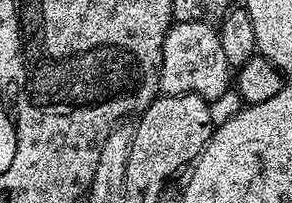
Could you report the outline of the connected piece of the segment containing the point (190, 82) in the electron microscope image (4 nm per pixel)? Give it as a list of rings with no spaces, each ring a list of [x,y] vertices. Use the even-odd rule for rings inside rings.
[[[204,19],[190,23],[175,22],[162,43],[160,93],[170,97],[197,93],[205,101],[215,103],[227,89],[230,89],[230,66],[222,55],[217,30]]]

